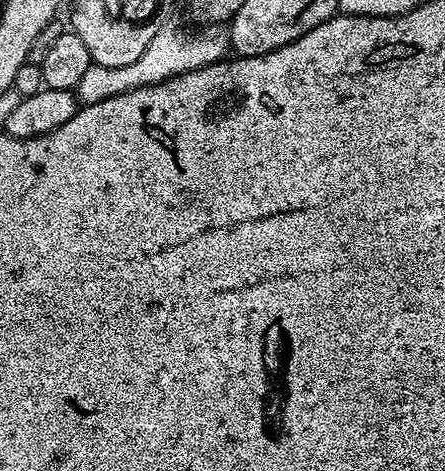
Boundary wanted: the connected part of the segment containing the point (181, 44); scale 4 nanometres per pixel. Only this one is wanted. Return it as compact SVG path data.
M169 22L159 30L159 34L155 34L155 38L151 38L151 46L147 46L147 50L143 50L143 54L139 54L139 58L135 58L135 62L130 62L128 66L90 64L87 74L83 74L75 89L80 103L86 105L103 102L132 88L146 88L226 59L230 51L228 35L217 26L198 28L201 28L198 32L188 32L187 29L176 28L173 22Z

